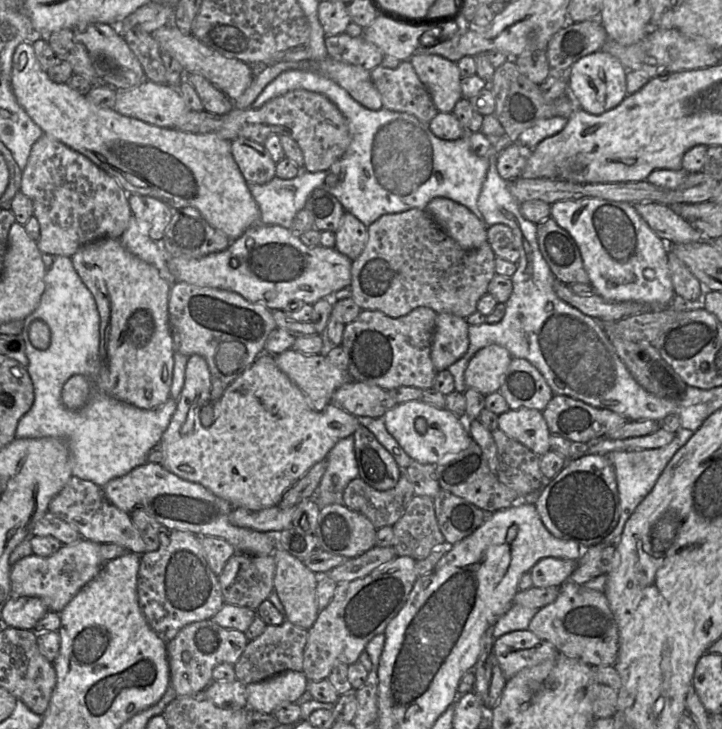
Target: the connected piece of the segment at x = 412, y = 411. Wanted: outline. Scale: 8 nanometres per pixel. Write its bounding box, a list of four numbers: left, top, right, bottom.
[383,400,472,464]

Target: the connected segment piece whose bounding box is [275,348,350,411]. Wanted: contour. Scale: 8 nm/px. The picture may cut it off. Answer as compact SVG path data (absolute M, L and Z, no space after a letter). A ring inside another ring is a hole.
M289 349L275 356L277 367L303 392L315 411L322 411L332 401L334 392L350 380L347 370L329 362L324 354L307 355Z

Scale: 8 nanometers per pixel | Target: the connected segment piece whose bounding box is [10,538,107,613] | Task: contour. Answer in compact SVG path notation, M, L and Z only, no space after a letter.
M85 538L63 545L54 554L41 557L35 554L18 560L11 566L11 596L31 596L42 599L49 611L60 613L75 595L101 571L107 562L100 552L101 543Z

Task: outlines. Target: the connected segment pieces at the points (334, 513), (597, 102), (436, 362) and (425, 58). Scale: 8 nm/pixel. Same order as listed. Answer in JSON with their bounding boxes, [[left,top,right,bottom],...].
[[315,504,376,559],[567,49,627,115],[431,313,469,372],[410,54,463,112]]

